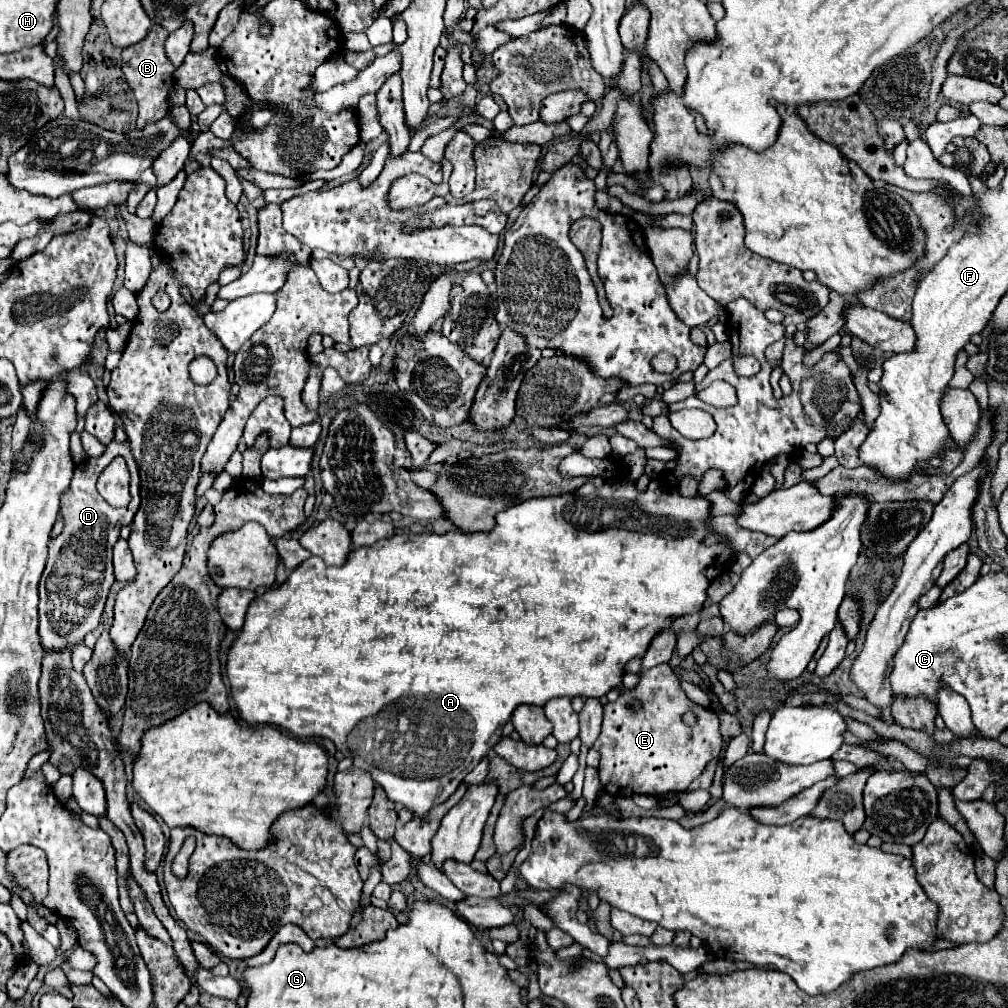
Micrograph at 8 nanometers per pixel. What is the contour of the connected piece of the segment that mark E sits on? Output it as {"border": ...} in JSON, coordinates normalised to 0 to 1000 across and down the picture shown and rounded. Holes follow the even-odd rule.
{"border":[[[663,658],[651,660],[641,666],[629,686],[619,686],[611,695],[599,701],[597,725],[589,737],[595,747],[595,777],[607,791],[627,789],[659,789],[665,785],[677,787],[698,765],[698,761],[714,749],[712,711],[690,697],[687,697],[675,682]],[[633,695],[635,703],[629,705],[627,697]],[[687,705],[690,719],[681,719],[677,709]]]}

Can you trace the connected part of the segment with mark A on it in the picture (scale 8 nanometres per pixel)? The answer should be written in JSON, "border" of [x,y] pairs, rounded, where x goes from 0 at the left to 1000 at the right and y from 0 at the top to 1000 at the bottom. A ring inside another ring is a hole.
{"border":[[[647,475],[639,489],[635,489],[625,477],[601,479],[595,485],[581,477],[569,489],[530,493],[508,501],[506,505],[492,511],[490,527],[484,529],[458,529],[452,525],[440,531],[397,529],[389,535],[373,537],[367,543],[351,545],[343,561],[339,563],[325,563],[315,553],[308,553],[290,566],[282,580],[278,580],[276,584],[266,584],[250,596],[244,608],[244,618],[226,648],[228,664],[224,660],[224,666],[228,670],[230,691],[238,703],[238,711],[246,719],[274,719],[294,731],[315,729],[331,735],[333,743],[339,745],[343,751],[349,751],[353,761],[369,767],[369,773],[379,779],[385,793],[389,793],[391,797],[399,797],[411,809],[423,809],[425,803],[440,797],[454,783],[468,759],[482,751],[484,741],[480,739],[488,733],[494,721],[500,721],[500,717],[508,711],[514,699],[540,701],[546,693],[560,689],[565,693],[595,693],[603,689],[607,684],[613,684],[617,680],[621,658],[631,652],[637,654],[647,634],[653,628],[665,624],[667,614],[687,610],[696,604],[702,592],[700,584],[720,566],[720,557],[724,561],[726,552],[724,541],[718,537],[710,541],[698,541],[698,533],[704,531],[704,525],[700,523],[700,517],[704,517],[704,513],[706,505],[702,495],[681,495],[673,489],[673,485],[663,483],[655,475]],[[710,559],[716,561],[716,564],[704,566]],[[385,707],[401,707],[397,711],[401,723],[391,723],[389,727],[385,727]],[[377,725],[383,725],[381,733],[375,733]],[[417,761],[425,761],[427,773],[413,773],[413,769],[417,769]]]}

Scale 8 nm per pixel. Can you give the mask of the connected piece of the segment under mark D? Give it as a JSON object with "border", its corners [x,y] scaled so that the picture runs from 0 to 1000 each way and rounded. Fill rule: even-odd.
{"border":[[[111,438],[97,454],[83,455],[75,461],[67,487],[60,495],[60,511],[63,515],[62,529],[50,537],[50,549],[46,564],[42,568],[40,586],[40,634],[46,646],[60,646],[60,642],[71,642],[91,626],[101,612],[101,604],[107,586],[113,578],[111,543],[119,535],[119,525],[129,521],[139,503],[139,473],[135,457],[129,449],[129,439]],[[113,453],[123,453],[131,471],[131,497],[123,505],[109,503],[103,493],[95,491],[95,475]]]}

